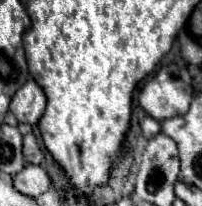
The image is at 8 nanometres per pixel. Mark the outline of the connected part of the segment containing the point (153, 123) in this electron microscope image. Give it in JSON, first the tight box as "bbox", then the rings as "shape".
{"bbox":[140,117,162,139],"shape":[[[144,117],[144,121],[140,123],[140,127],[142,127],[144,139],[152,139],[154,135],[158,135],[158,133],[162,131],[160,121],[156,121],[156,119],[152,119],[152,117]]]}

